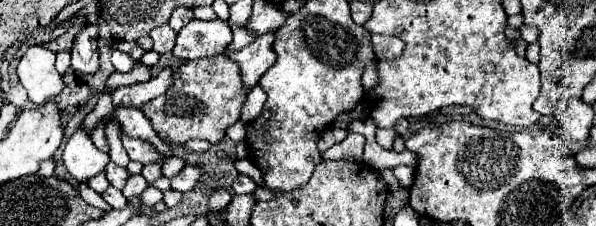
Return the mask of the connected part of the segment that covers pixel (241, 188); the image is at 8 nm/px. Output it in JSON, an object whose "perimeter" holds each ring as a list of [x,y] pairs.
{"perimeter":[[[238,176],[238,178],[232,182],[232,190],[234,190],[236,194],[252,194],[256,188],[258,188],[256,182],[254,182],[252,178],[248,178],[248,176]]]}

